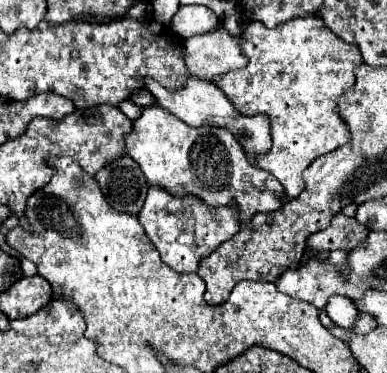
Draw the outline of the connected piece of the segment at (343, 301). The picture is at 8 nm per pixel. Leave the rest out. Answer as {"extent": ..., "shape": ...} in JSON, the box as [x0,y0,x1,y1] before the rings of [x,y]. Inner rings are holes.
{"extent":[326,297,358,329],"shape":[[[332,297],[332,301],[328,301],[328,305],[326,305],[326,313],[338,327],[352,329],[358,309],[356,309],[354,301],[348,297]]]}

